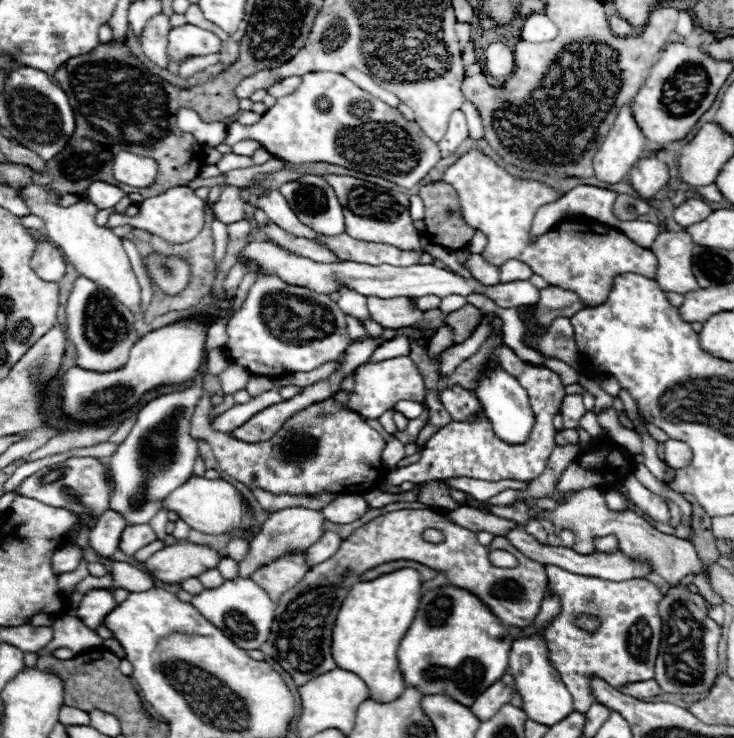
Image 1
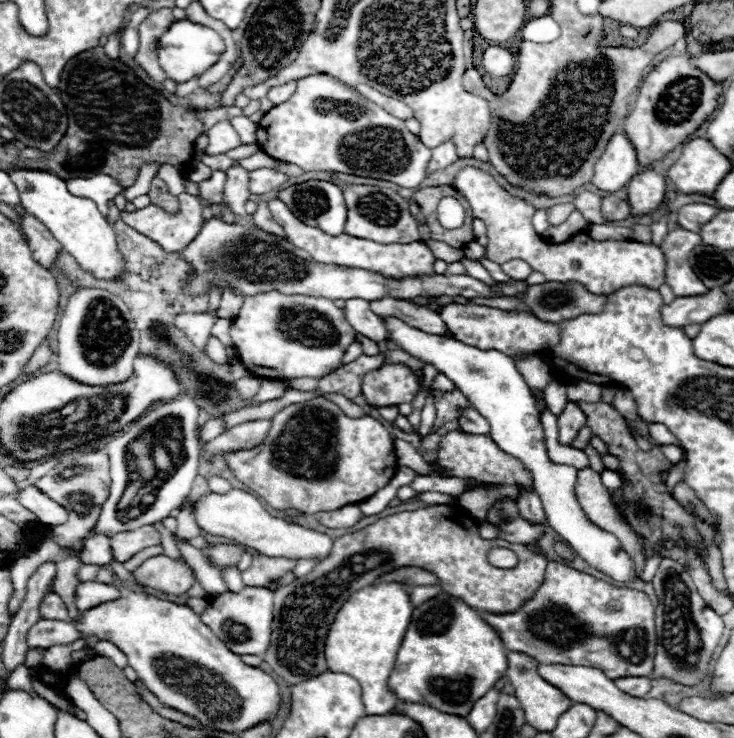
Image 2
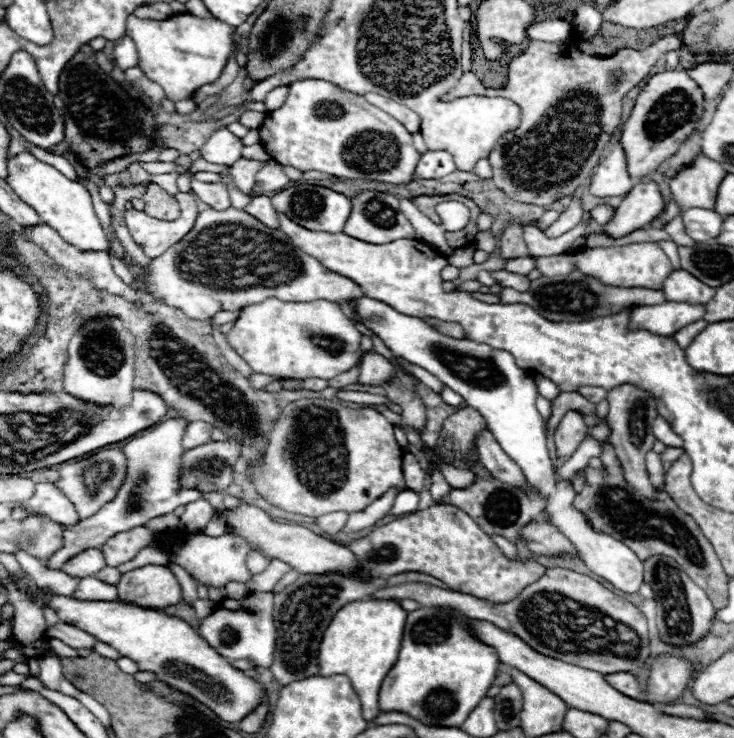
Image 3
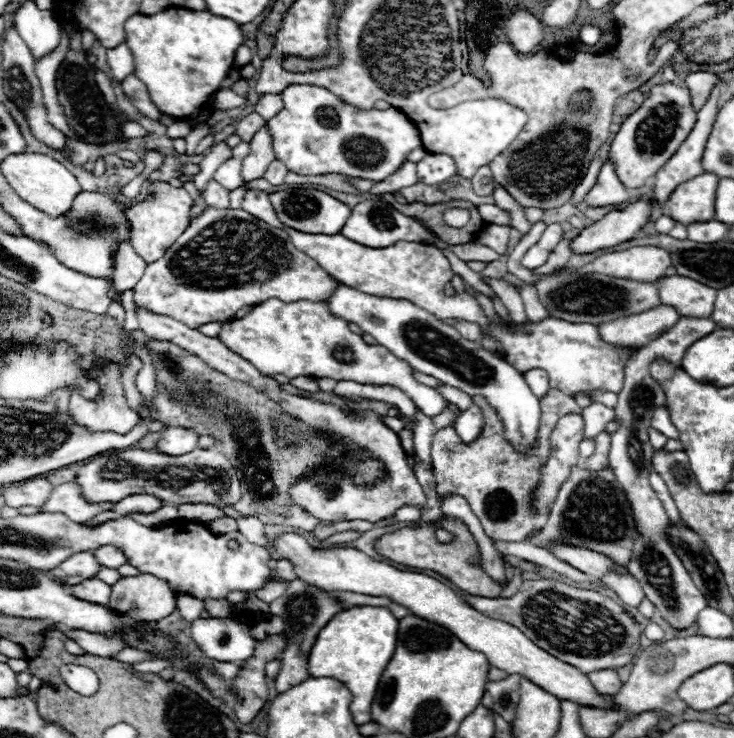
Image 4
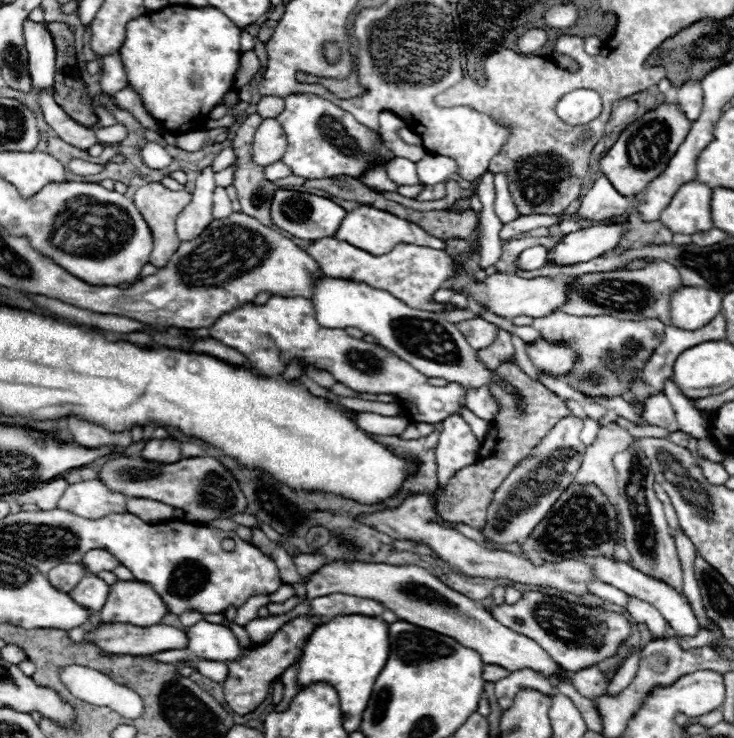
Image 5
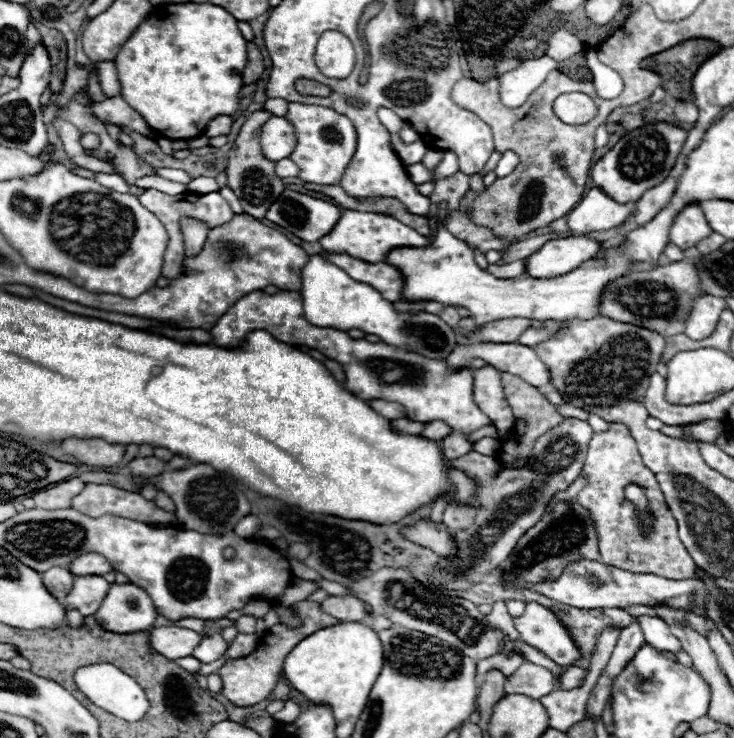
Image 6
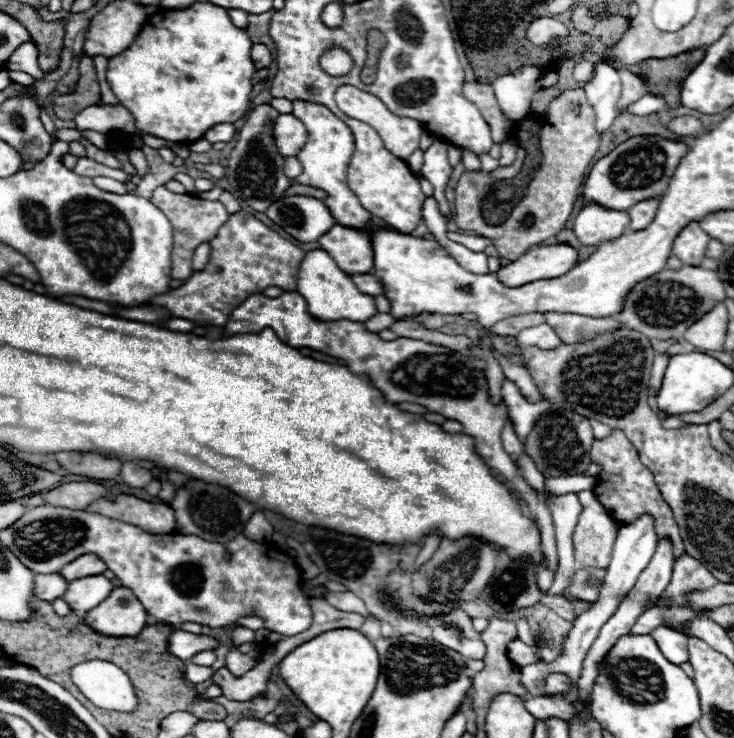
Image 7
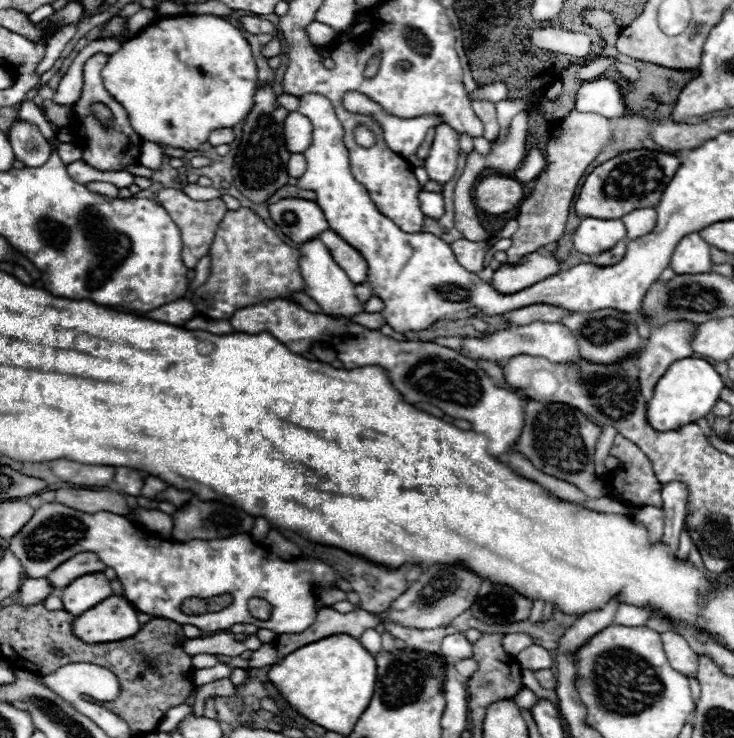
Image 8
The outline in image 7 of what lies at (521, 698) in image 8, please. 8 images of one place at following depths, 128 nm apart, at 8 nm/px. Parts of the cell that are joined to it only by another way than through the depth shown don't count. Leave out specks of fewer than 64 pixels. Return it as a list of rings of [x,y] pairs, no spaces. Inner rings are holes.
[[[556,692],[550,696],[540,696],[540,698],[528,698],[526,708],[532,716],[538,720],[548,720],[548,718],[560,718],[560,720],[570,720],[576,714],[576,708],[568,704],[566,696]]]

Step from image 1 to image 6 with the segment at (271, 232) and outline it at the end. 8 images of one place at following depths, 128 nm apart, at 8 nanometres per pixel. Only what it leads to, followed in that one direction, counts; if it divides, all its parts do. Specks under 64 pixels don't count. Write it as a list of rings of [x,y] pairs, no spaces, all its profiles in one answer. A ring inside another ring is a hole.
[[[258,110],[252,112],[248,116],[248,120],[244,122],[234,148],[228,152],[228,166],[226,166],[226,174],[228,174],[228,186],[234,190],[234,194],[240,198],[240,204],[244,208],[246,214],[254,216],[254,218],[264,218],[268,208],[278,200],[278,196],[282,194],[282,190],[286,188],[284,182],[276,176],[274,172],[274,162],[266,160],[262,156],[262,148],[260,148],[260,128],[262,124],[270,118],[272,114],[266,110]]]

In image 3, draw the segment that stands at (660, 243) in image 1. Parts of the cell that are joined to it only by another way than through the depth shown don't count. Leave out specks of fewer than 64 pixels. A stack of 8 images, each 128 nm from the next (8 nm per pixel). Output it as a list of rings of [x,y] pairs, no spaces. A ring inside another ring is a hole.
[[[676,216],[672,222],[668,222],[666,226],[664,226],[664,230],[670,234],[670,238],[678,244],[678,246],[688,246],[688,244],[696,244],[688,234],[686,234],[686,230],[684,230],[684,224],[682,224],[682,218],[680,216]],[[674,270],[666,280],[662,290],[672,302],[690,302],[690,304],[708,304],[714,298],[714,290],[704,282],[696,280],[690,272]]]

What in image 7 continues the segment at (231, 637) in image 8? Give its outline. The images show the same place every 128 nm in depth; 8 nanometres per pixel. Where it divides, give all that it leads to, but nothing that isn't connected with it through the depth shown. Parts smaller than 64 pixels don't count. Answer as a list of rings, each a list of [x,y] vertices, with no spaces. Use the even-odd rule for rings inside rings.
[[[244,626],[234,628],[234,630],[232,630],[232,642],[234,642],[236,646],[240,646],[240,644],[244,644],[244,642],[254,642],[254,630],[244,628]],[[172,628],[172,636],[168,636],[168,652],[172,652],[172,656],[180,658],[182,662],[188,662],[194,654],[202,650],[214,650],[216,646],[216,638],[184,632],[180,628]]]

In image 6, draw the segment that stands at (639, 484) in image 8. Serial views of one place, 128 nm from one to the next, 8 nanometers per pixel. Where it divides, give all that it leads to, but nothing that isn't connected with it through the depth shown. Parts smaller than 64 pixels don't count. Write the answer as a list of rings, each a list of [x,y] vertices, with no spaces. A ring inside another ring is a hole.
[[[610,422],[606,432],[594,432],[580,476],[586,476],[588,484],[580,490],[578,500],[592,514],[600,540],[600,560],[604,560],[604,564],[616,564],[616,568],[624,568],[628,572],[652,572],[656,576],[668,576],[668,580],[692,578],[696,566],[678,538],[678,524],[654,474],[642,464],[636,440],[632,440],[632,434],[624,424]],[[630,482],[640,484],[650,500],[650,510],[656,518],[656,528],[650,536],[640,532],[634,506],[624,498],[624,486]]]

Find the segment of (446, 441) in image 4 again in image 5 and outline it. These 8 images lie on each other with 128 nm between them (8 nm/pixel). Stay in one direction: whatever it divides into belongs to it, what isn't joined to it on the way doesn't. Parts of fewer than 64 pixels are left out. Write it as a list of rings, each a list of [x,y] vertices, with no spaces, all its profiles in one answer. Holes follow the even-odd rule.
[[[506,362],[506,364],[498,366],[498,374],[504,376],[508,382],[512,382],[518,388],[518,392],[522,394],[522,398],[528,402],[526,404],[526,414],[518,414],[514,396],[502,392],[498,386],[490,386],[490,394],[498,402],[500,410],[498,410],[496,418],[490,422],[490,430],[486,434],[486,440],[480,446],[476,462],[466,466],[466,468],[462,468],[462,470],[458,470],[450,478],[446,488],[436,494],[436,514],[442,520],[466,522],[472,528],[484,528],[484,524],[486,524],[486,508],[492,502],[492,496],[494,496],[496,488],[508,476],[508,472],[512,472],[512,468],[518,462],[522,462],[524,458],[528,458],[532,454],[536,444],[540,444],[540,440],[548,434],[548,430],[560,418],[570,414],[570,408],[564,404],[564,400],[560,396],[550,392],[540,382],[530,380],[516,364]]]

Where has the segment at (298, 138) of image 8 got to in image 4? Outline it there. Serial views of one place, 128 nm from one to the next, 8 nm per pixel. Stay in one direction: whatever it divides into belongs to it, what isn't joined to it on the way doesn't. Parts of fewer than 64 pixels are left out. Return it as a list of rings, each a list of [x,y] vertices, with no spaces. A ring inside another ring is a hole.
[[[264,126],[250,140],[250,154],[242,160],[242,170],[240,170],[242,180],[250,182],[250,180],[256,180],[256,178],[262,178],[262,174],[266,172],[266,168],[272,160],[276,160],[276,156],[274,156],[274,150],[272,150],[268,126]]]

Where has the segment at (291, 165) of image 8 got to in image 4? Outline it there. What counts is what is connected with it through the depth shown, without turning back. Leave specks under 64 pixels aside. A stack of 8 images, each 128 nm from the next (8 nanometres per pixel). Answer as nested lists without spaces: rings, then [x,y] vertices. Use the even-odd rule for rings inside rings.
[[[274,160],[268,168],[266,168],[266,172],[264,172],[264,180],[268,180],[272,186],[280,186],[280,184],[284,184],[284,176],[288,174],[288,168],[280,162],[280,160]]]

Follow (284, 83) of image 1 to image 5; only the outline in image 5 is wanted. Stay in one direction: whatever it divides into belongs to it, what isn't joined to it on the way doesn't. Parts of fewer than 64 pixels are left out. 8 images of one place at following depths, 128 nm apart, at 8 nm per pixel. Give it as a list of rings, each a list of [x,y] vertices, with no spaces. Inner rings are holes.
[[[262,96],[262,100],[258,102],[258,114],[264,118],[276,118],[280,112],[284,110],[284,100],[276,98],[276,96]]]

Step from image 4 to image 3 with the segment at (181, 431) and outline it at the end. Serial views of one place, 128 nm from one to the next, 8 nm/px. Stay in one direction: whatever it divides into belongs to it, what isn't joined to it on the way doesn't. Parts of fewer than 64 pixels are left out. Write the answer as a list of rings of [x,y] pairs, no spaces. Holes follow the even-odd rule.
[[[192,422],[186,430],[186,438],[184,438],[184,448],[196,448],[200,444],[210,442],[210,434],[212,434],[212,426],[200,422]]]

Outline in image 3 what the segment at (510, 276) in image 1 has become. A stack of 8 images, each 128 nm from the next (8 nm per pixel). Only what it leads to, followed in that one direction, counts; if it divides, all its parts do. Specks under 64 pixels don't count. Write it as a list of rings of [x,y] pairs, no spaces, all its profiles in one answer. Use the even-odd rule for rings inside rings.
[[[514,258],[514,260],[508,260],[508,262],[506,262],[506,268],[504,268],[504,270],[514,272],[514,274],[524,274],[524,276],[528,276],[534,268],[536,268],[536,264],[534,264],[532,258]]]

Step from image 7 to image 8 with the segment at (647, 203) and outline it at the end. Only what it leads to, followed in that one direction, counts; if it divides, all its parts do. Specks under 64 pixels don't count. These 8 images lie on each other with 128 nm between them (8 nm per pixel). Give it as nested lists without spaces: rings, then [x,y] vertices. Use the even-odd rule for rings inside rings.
[[[636,208],[634,212],[628,212],[622,220],[626,224],[628,238],[632,240],[632,238],[648,234],[654,228],[654,224],[656,224],[656,210],[654,208]]]

